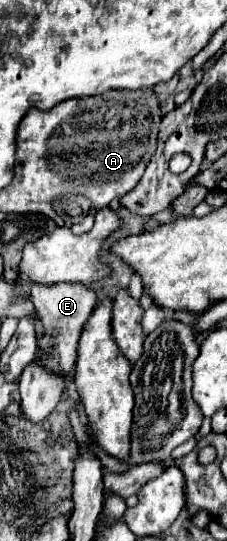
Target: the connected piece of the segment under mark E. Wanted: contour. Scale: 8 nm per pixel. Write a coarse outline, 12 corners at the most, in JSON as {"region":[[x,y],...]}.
{"region":[[32,284],[44,326],[36,356],[70,376],[98,302],[80,284]]}

